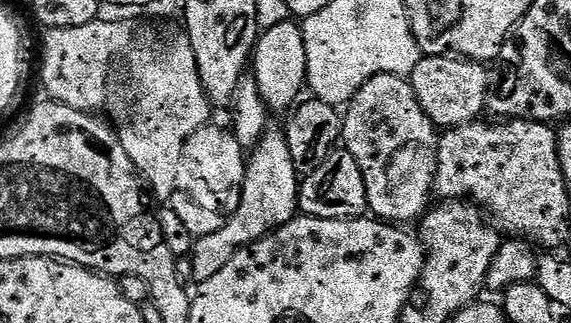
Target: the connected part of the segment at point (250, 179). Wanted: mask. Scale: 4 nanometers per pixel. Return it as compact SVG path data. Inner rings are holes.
M279 131L266 132L246 164L242 197L235 213L221 229L194 242L189 255L190 278L199 285L210 280L237 251L296 218L299 191L299 176L291 161L284 134Z

